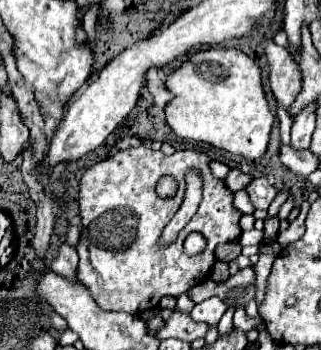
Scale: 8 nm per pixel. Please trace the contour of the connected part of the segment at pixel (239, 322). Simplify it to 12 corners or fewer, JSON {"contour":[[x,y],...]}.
{"contour":[[237,307],[233,316],[234,327],[248,332],[256,321]]}

